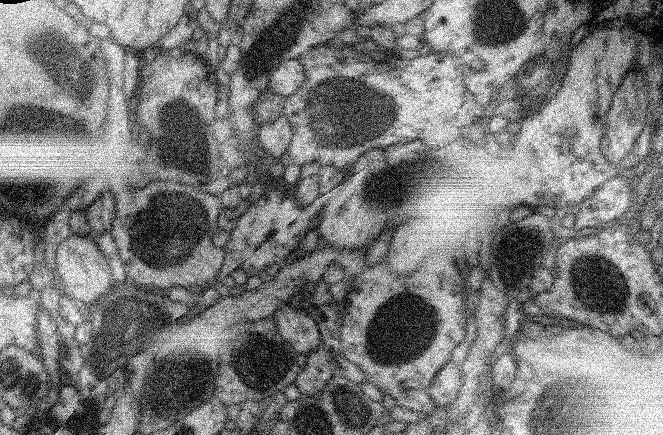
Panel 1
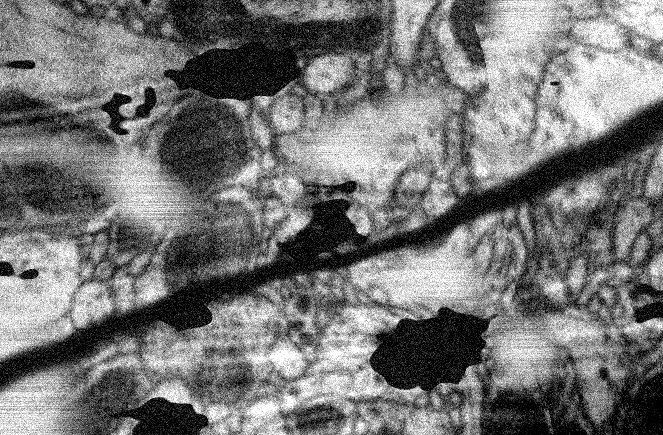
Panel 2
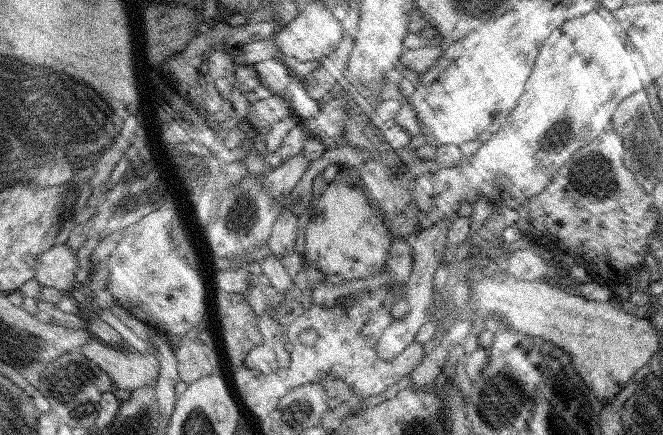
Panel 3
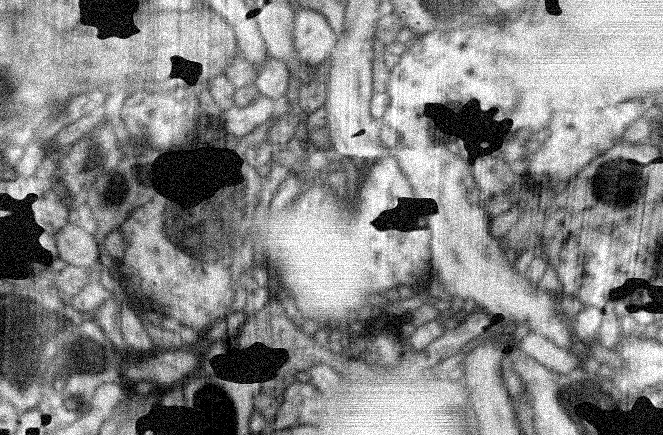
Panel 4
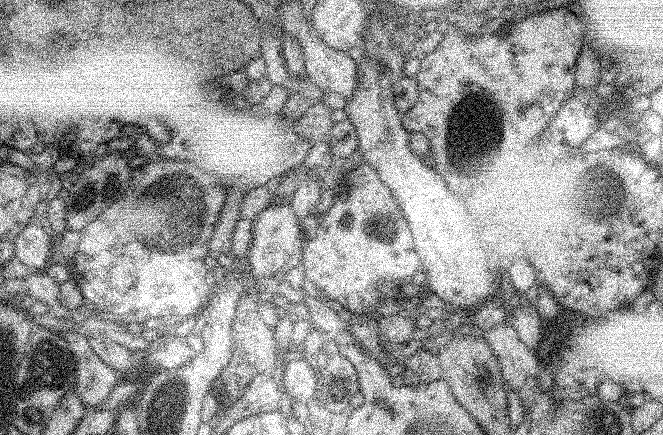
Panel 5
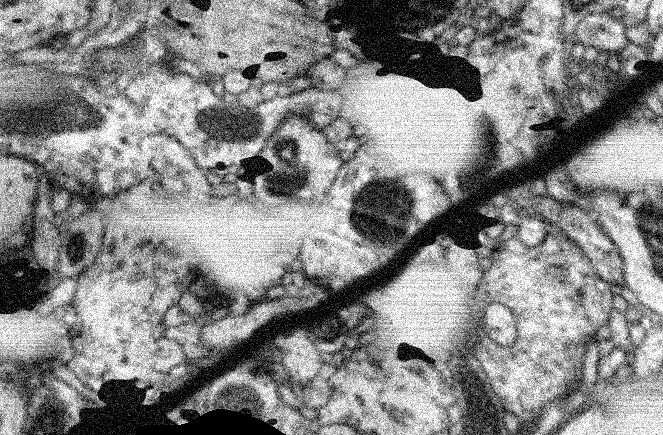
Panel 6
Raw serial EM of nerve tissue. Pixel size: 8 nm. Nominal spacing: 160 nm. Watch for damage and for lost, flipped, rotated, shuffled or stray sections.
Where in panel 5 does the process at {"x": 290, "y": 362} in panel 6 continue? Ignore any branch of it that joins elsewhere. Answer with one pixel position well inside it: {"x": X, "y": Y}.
{"x": 301, "y": 383}

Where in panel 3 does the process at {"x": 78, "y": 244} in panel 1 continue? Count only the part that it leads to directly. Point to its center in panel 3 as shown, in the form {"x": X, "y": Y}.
{"x": 57, "y": 266}

